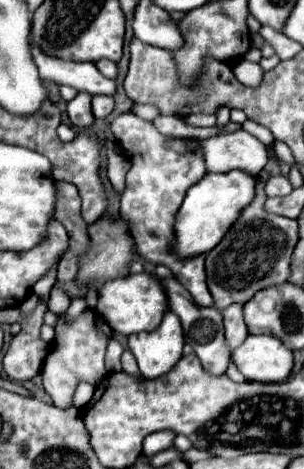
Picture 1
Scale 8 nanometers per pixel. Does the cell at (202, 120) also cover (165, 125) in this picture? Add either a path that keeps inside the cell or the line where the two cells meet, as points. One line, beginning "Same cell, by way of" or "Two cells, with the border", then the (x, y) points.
Two cells, with the border (182, 118), (182, 120), (188, 126), (194, 128), (211, 128), (215, 126)

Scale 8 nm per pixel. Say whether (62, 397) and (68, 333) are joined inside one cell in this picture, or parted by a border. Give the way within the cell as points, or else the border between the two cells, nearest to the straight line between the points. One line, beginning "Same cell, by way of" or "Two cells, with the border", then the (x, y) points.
Same cell, by way of (59, 392)

